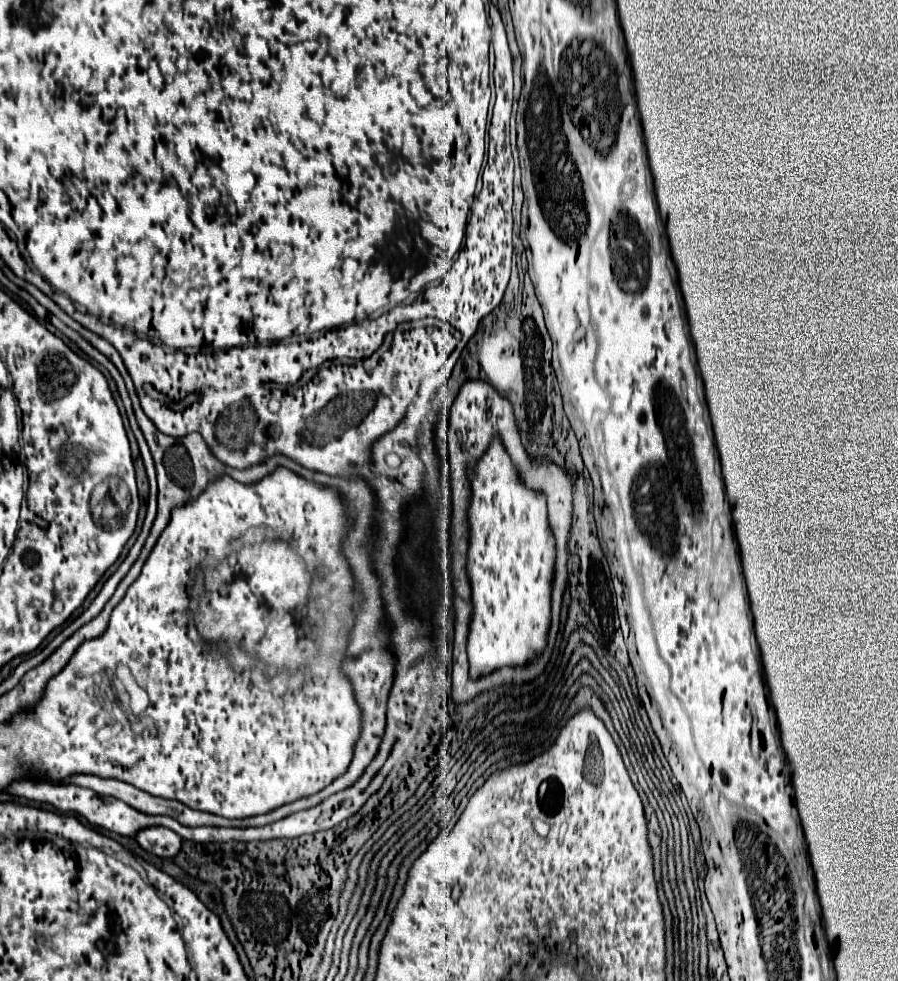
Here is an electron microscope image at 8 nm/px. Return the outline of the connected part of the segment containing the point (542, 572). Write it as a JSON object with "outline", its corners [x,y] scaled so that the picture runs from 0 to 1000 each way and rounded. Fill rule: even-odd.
{"outline":[[[549,448],[547,458],[529,474],[524,482],[524,501],[520,584],[524,590],[529,625],[522,639],[520,666],[524,690],[536,690],[560,678],[585,678],[605,664],[611,643],[618,551],[609,533],[607,507],[580,494],[558,450]]]}

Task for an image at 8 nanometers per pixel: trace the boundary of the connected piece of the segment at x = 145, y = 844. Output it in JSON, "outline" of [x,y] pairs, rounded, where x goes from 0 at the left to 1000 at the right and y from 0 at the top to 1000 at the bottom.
{"outline":[[[184,843],[159,845],[155,851],[150,851],[150,855],[161,867],[184,876],[193,876],[202,867],[202,861],[204,861],[204,855],[195,847]]]}

